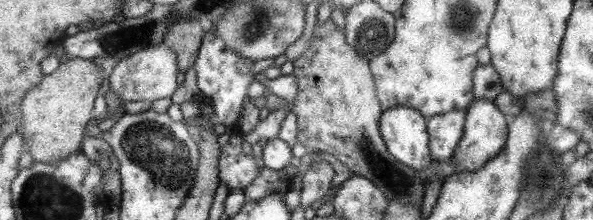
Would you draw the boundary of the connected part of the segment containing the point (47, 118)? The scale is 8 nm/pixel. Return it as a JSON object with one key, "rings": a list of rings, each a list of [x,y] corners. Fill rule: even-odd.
{"rings":[[[64,58],[56,71],[46,75],[46,78],[28,93],[23,104],[23,130],[27,132],[27,150],[35,162],[59,163],[82,151],[86,130],[92,120],[92,108],[105,76],[105,71],[94,61]]]}

